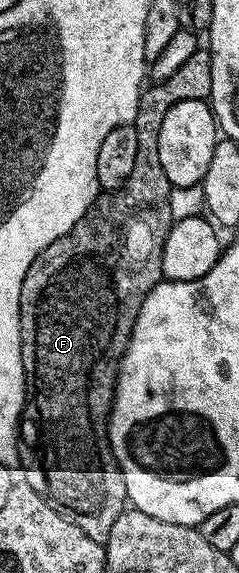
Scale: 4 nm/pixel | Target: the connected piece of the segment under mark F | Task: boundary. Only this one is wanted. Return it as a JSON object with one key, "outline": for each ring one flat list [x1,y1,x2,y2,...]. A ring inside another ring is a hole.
{"outline":[[198,50,195,54,191,54,191,58,187,58,187,62,183,62,183,66,179,66,179,70,175,70,175,74,171,74,171,78,150,83,142,91,141,101,132,122,133,129,137,131,139,138,139,154,135,154,135,166,131,169,131,175,127,177,127,182,113,192,102,191,94,204,83,214,83,218,79,218,79,222,75,222,75,226,71,226,71,230,67,234,63,234,63,238,51,242,51,246,47,246,47,250,43,250,37,255,35,262,31,262,31,266,23,278,23,286,19,294,21,353,23,354,23,370,25,371,25,407,21,409,17,438,19,468,25,471,24,483,29,484,31,490,35,490,35,494,39,494,47,502,47,506,51,506,51,510,55,510,55,514,63,514,63,518,67,518,67,522,75,522,75,526,79,526,79,530,83,530,83,534,87,534,87,538,95,538,95,542,100,544,104,544,108,540,111,526,115,526,115,518,119,518,119,514,127,507,123,474,119,470,113,452,109,449,109,409,113,407,113,392,117,389,117,369,121,367,121,359,125,357,133,327,139,318,139,310,143,306,143,298,147,298,147,294,151,294,154,286,160,284,163,279,161,275,163,246,167,242,167,234,174,222,171,214,171,194,174,187,169,183,167,174,163,174,163,170,159,166,159,130,163,130,163,118,167,114,167,110,171,110,171,106,179,106,179,102,191,102,192,100,208,101,210,94,211,58,208,51,205,50]]}

